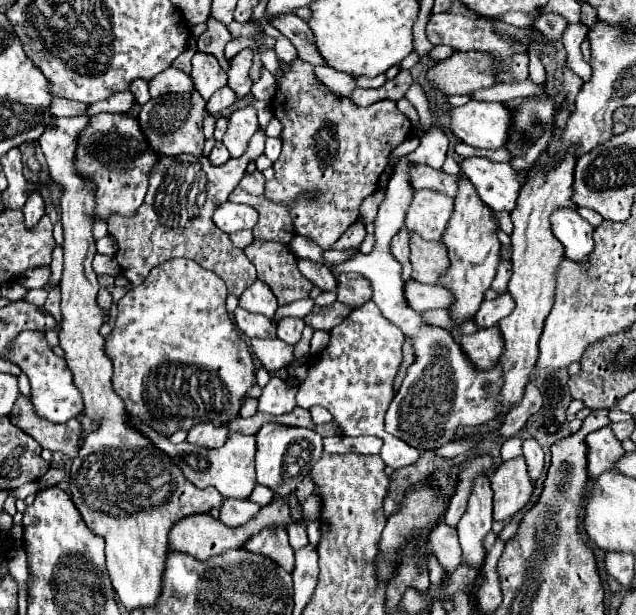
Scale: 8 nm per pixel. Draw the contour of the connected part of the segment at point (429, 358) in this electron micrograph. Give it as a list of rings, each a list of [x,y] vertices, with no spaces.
[[[435,125],[421,137],[421,143],[413,153],[399,157],[395,171],[389,179],[385,199],[379,205],[379,213],[373,221],[375,223],[373,251],[369,255],[357,253],[353,259],[349,259],[347,263],[335,269],[337,275],[347,273],[347,271],[363,275],[373,287],[371,299],[379,307],[381,315],[393,325],[397,325],[405,333],[405,337],[411,339],[413,343],[415,361],[407,369],[407,375],[387,411],[385,427],[387,427],[387,433],[403,439],[405,443],[421,451],[439,449],[445,443],[455,441],[459,427],[481,427],[493,421],[499,415],[497,397],[501,395],[501,387],[503,387],[503,367],[501,365],[495,365],[491,369],[477,369],[449,329],[425,323],[423,313],[407,305],[407,297],[405,297],[407,281],[401,277],[401,263],[393,257],[391,247],[389,247],[391,237],[399,233],[399,229],[403,227],[407,209],[413,201],[415,189],[411,187],[411,181],[409,181],[411,165],[429,165],[434,169],[441,169],[447,157],[447,149],[449,149],[449,133],[445,127]]]

